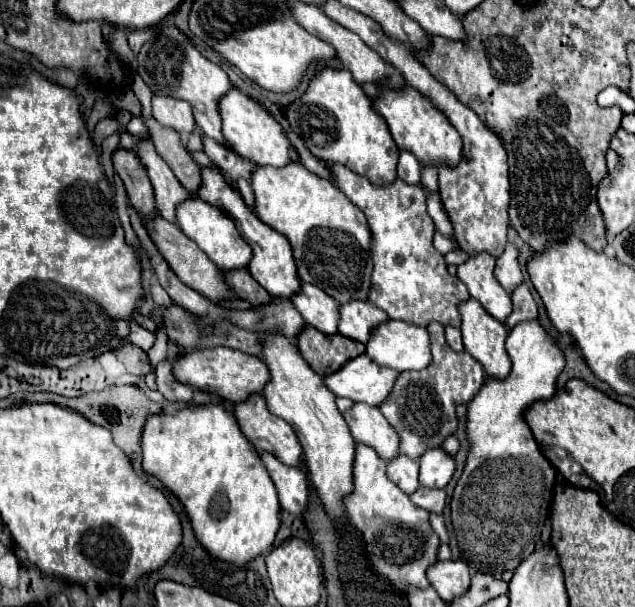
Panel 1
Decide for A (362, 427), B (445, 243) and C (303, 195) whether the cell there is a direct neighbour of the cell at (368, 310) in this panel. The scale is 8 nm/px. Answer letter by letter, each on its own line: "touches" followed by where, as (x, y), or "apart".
A: apart
B: apart
C: touches (353, 299)

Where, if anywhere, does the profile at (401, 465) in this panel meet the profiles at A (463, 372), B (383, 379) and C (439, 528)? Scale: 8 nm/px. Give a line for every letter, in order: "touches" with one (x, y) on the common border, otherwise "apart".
A: touches (408, 457)
B: apart
C: apart

